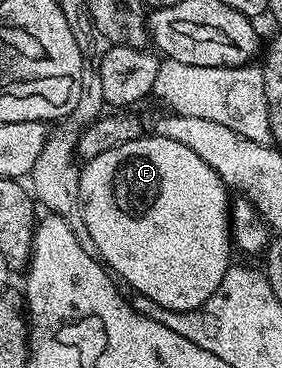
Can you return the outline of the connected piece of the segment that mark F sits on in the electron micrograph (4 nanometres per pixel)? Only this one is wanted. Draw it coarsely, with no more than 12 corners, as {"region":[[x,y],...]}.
{"region":[[137,137],[81,166],[98,257],[200,308],[232,264],[232,201],[196,151]]}

